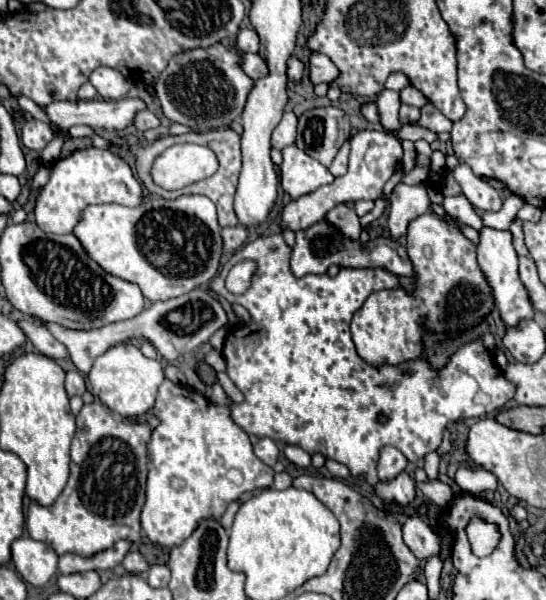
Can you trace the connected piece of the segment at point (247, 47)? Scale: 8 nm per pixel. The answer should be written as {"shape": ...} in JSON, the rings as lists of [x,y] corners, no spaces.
{"shape":[[[242,29],[236,37],[236,47],[242,53],[258,53],[258,35],[254,29]]]}

